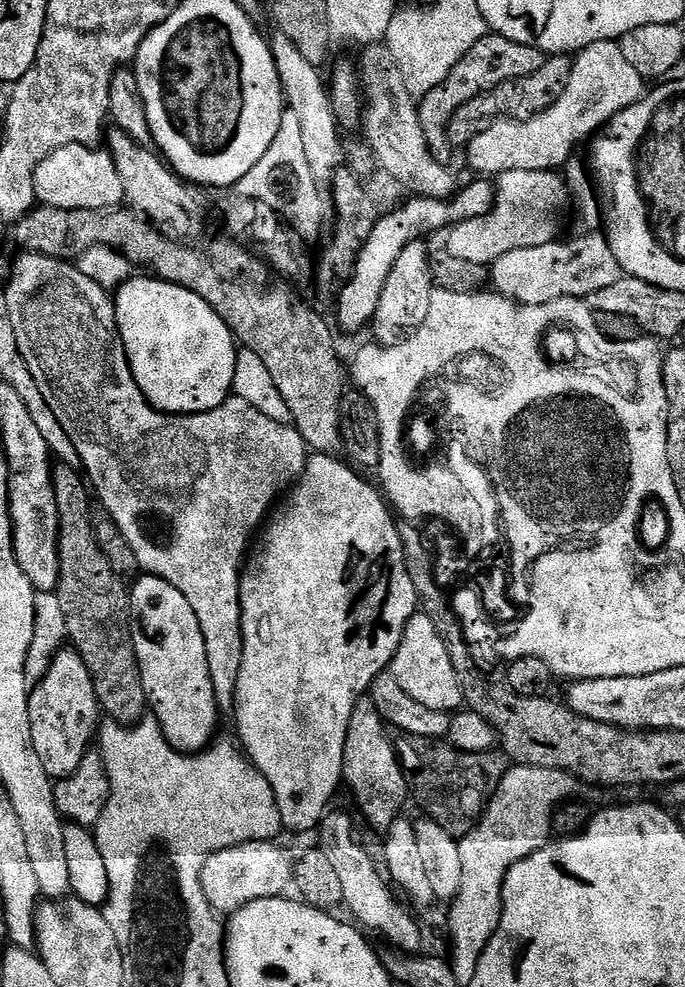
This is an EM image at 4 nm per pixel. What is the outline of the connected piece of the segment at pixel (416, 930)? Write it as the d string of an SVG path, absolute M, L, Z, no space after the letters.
M335 810L329 811L318 825L319 832L319 851L324 852L326 858L330 858L335 872L338 873L342 885L343 907L352 911L353 918L351 917L351 919L361 929L367 930L369 933L377 932L382 939L389 940L396 947L393 949L397 953L419 953L423 949L420 947L424 944L424 936L420 933L420 924L392 897L392 892L388 889L389 881L386 879L381 865L379 868L372 861L371 854L360 845L360 840L356 837L356 824L352 821L351 814L335 812Z

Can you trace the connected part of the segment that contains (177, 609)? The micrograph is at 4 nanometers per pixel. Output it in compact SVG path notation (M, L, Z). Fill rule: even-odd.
M147 574L141 575L136 582L130 588L134 613L132 640L136 643L142 686L148 692L151 715L160 724L164 737L171 742L173 748L185 754L199 754L213 743L212 735L216 732L216 723L220 720L222 709L216 703L214 682L210 678L210 662L206 658L206 638L202 638L198 614L194 614L182 590L178 590L170 582Z

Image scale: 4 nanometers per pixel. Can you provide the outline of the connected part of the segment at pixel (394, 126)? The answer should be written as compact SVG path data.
M383 43L369 44L361 52L362 60L358 62L363 87L366 89L366 142L376 158L377 165L388 176L393 176L404 188L409 188L413 197L425 196L447 200L456 195L458 183L452 177L445 161L430 150L426 130L417 97L410 94L398 62Z

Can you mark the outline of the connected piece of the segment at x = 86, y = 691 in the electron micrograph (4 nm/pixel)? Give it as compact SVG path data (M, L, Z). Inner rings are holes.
M61 650L52 660L48 672L31 689L28 698L30 734L34 734L34 750L46 766L53 781L66 780L82 766L82 758L93 747L102 720L102 709L90 670L75 650Z

